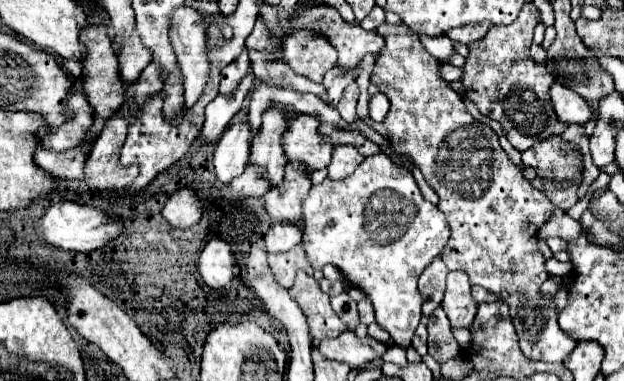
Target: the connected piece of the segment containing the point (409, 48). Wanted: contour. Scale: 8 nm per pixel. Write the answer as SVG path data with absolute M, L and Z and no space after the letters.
M382 23L376 31L384 37L386 45L374 67L372 83L378 85L378 89L386 93L392 103L384 119L386 137L398 153L410 155L412 163L420 167L424 179L440 197L438 209L446 215L452 231L442 251L442 261L446 263L448 271L466 271L472 285L482 285L510 307L510 319L518 333L520 349L528 359L562 363L576 347L576 341L560 329L554 299L540 291L540 285L548 279L548 271L546 257L538 249L538 229L554 215L556 207L542 191L534 189L524 179L520 169L506 157L506 153L500 149L498 135L488 125L474 121L462 95L452 91L446 81L440 79L438 59L424 49L416 33L410 33L406 25L390 23Z

